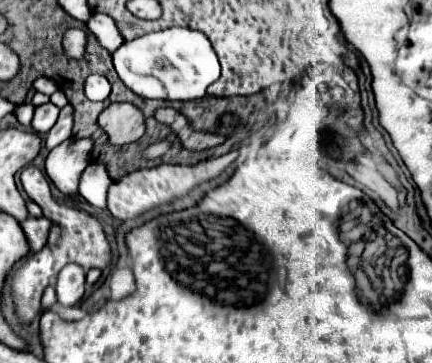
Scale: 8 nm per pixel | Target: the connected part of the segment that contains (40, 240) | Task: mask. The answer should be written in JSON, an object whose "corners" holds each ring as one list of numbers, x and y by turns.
{"corners":[[27,217,20,223,27,241,29,241,29,251,35,253,47,243,49,235,49,221,45,217]]}

